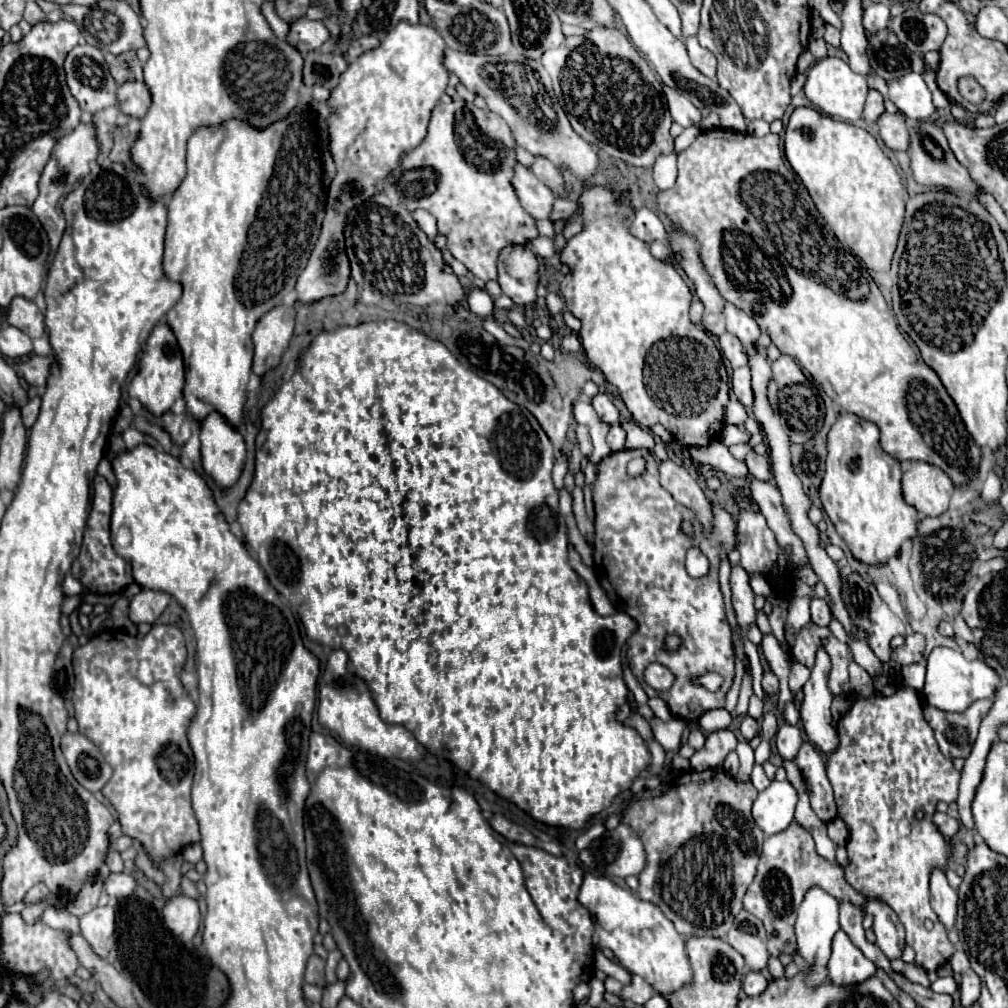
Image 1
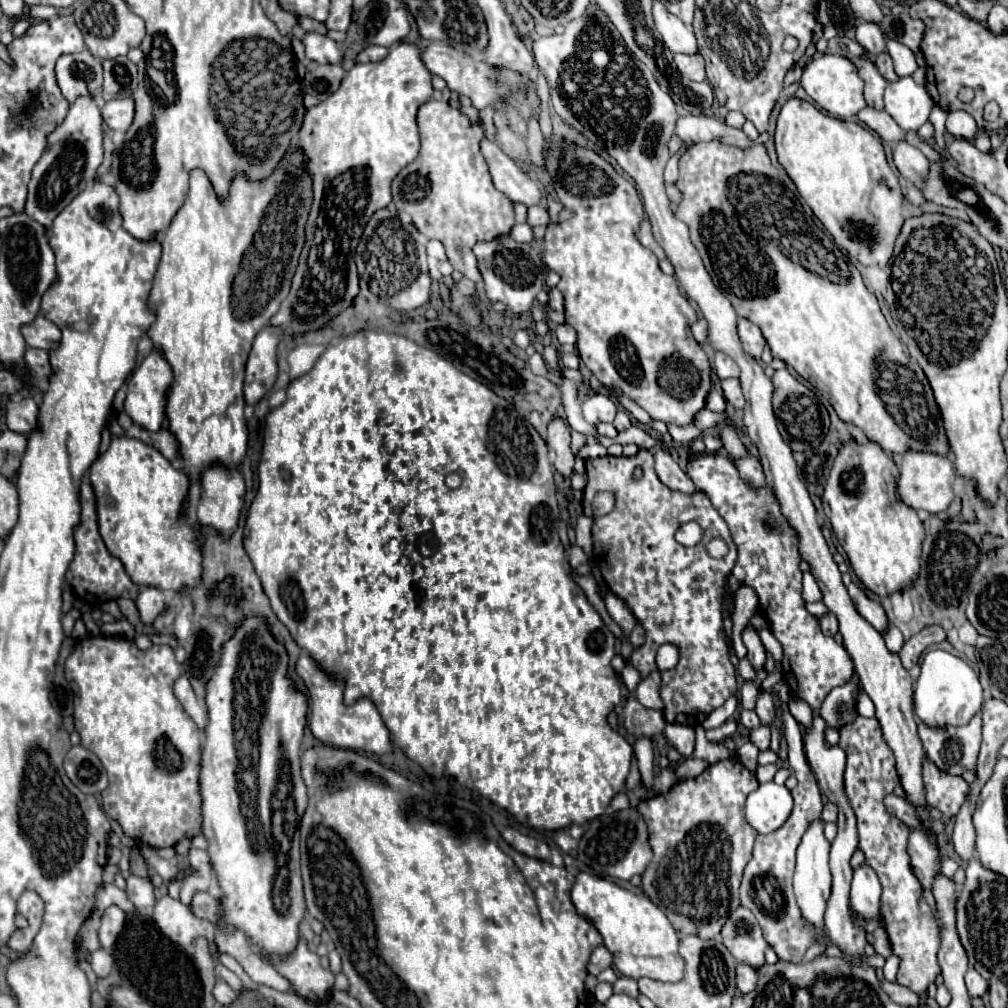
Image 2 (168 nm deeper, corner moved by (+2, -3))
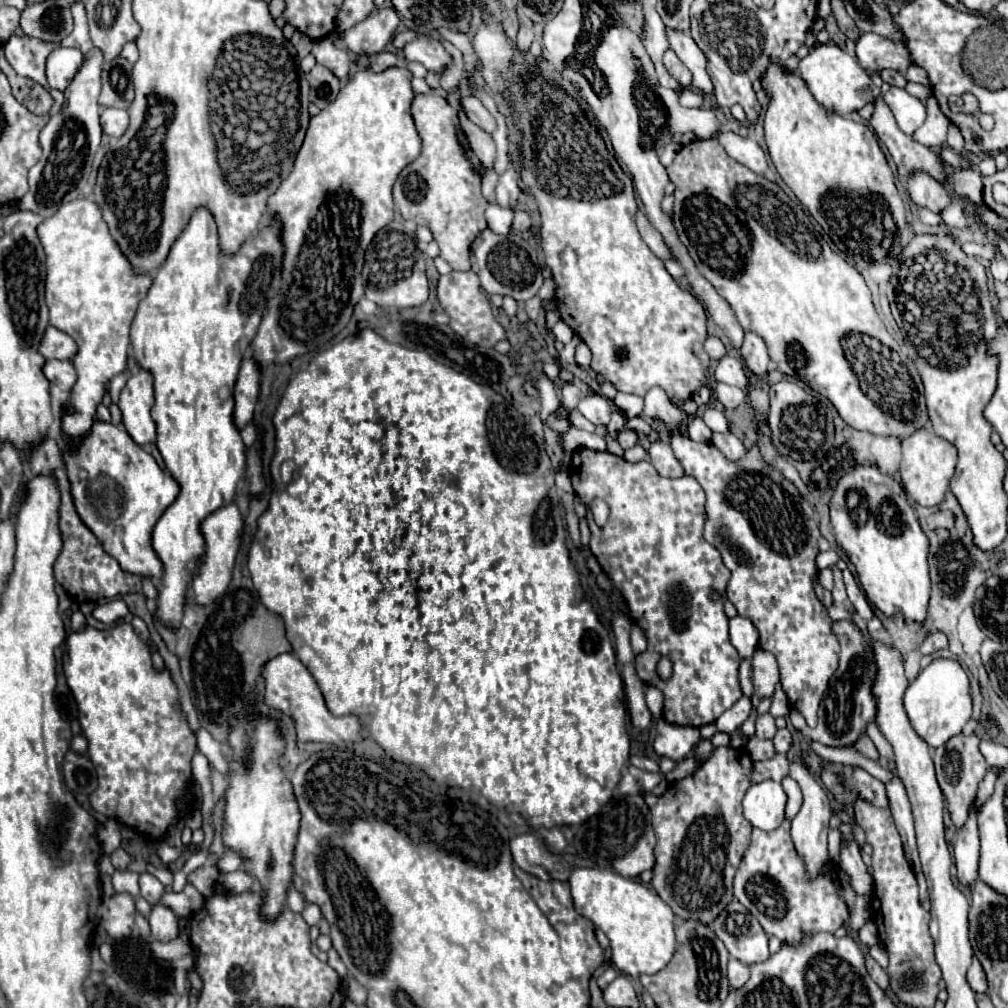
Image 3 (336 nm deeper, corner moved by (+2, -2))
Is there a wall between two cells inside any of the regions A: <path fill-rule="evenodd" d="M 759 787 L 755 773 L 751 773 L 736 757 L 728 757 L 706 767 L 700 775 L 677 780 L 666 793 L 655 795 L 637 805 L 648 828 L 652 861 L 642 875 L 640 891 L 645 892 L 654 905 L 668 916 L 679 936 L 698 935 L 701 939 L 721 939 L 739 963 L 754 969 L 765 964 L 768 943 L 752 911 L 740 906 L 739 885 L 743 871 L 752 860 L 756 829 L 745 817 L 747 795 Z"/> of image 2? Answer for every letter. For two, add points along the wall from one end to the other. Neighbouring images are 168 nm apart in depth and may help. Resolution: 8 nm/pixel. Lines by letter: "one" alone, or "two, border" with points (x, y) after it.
A: two, border (739, 906), (727, 917), (721, 926), (720, 938)

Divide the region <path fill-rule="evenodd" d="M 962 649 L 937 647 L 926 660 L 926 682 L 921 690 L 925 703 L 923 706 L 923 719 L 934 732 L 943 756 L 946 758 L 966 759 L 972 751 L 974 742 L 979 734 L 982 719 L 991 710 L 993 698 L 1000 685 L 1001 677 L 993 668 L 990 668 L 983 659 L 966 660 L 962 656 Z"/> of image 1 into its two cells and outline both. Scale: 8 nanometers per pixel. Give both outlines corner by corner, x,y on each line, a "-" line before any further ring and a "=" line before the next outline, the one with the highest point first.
937,647
926,660
926,682
921,690
921,696
925,705
940,708
945,712
965,712
966,708
976,700
993,699
1000,685
1001,677
993,668
990,668
983,659
966,660
962,656
962,649
956,650
949,647
=
993,699
976,700
965,712
945,712
940,708
923,706
923,719
934,732
943,756
966,759
979,734
982,719
991,710

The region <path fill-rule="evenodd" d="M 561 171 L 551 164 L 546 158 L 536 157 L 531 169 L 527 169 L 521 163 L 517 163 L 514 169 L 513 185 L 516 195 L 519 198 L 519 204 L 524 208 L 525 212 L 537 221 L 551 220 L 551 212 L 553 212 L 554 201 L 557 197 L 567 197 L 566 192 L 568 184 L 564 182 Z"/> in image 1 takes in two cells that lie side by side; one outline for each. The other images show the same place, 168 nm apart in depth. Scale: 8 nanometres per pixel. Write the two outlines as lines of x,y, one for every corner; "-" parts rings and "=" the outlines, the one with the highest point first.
536,157
534,164
531,166
531,172
550,188
557,197
567,197
569,192
566,192
568,184
564,182
561,171
551,164
546,158
=
517,163
513,185
519,204
528,215
537,221
551,220
551,212
557,196
531,172
531,169

